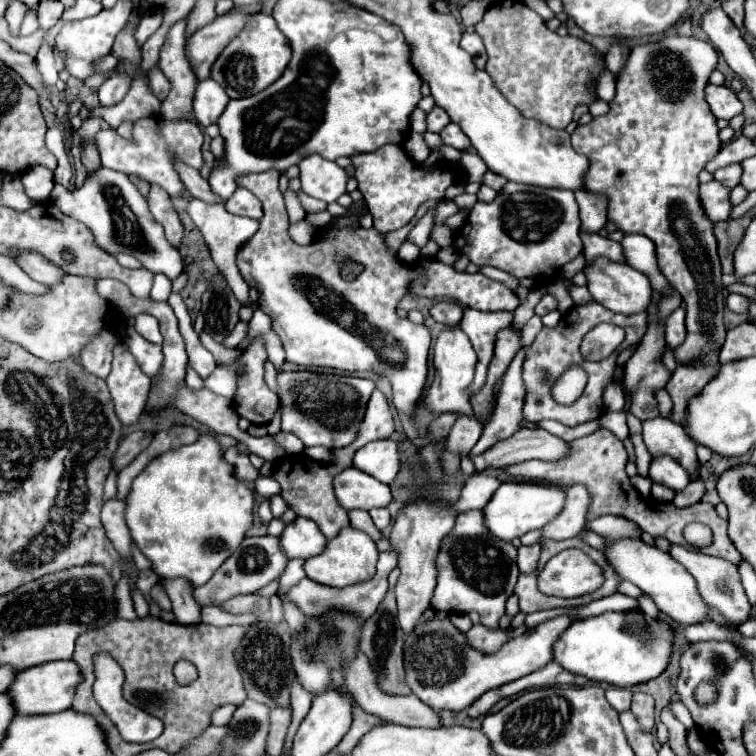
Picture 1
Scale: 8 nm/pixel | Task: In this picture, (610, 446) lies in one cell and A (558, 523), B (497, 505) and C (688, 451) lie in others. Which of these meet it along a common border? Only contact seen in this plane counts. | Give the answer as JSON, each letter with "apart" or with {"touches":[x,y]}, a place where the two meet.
{"A":{"touches":[588,500]},"B":{"touches":[544,483]},"C":"apart"}

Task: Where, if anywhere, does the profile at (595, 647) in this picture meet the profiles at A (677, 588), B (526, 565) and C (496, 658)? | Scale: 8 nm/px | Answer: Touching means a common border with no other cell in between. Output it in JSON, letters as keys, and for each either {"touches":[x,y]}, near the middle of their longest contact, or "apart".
{"A":{"touches":[665,617]},"B":"apart","C":{"touches":[557,638]}}

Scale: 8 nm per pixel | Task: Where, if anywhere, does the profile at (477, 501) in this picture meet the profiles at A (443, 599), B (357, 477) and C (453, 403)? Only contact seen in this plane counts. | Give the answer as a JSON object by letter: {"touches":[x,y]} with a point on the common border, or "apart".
{"A":{"touches":[469,510]},"B":"apart","C":"apart"}

